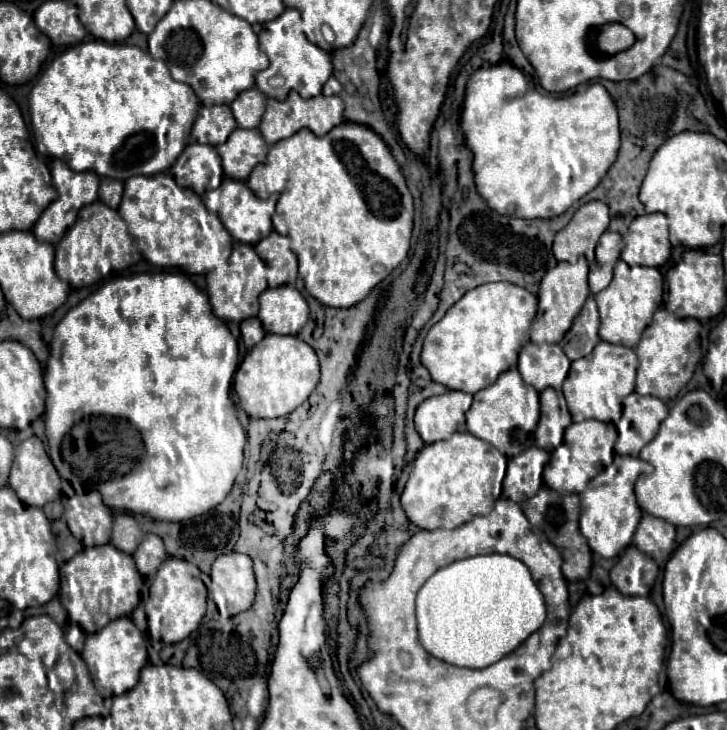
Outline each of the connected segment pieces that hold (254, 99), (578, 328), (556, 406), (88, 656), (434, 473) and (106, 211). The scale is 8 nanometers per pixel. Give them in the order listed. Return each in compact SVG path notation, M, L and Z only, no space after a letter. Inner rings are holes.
M250 88L240 92L240 96L230 104L230 108L240 128L258 128L266 110L266 96L258 88Z
M590 296L582 308L582 312L576 316L572 328L560 342L564 348L564 354L570 360L578 360L582 356L588 356L594 346L600 342L598 338L598 328L600 328L600 314L594 296Z
M554 388L540 394L540 422L536 428L536 446L552 452L562 444L564 428L572 424L568 410L562 406Z
M126 616L120 618L120 620L112 620L100 632L88 634L84 650L82 650L80 656L88 664L88 670L94 678L94 684L96 684L96 690L102 698L118 696L118 694L124 694L130 688L134 688L136 680L138 680L138 674L140 674L140 668L148 662L142 632Z
M460 432L444 442L434 442L422 448L422 452L414 460L412 474L406 482L406 488L400 496L402 508L412 524L416 524L422 530L436 530L436 528L458 528L460 524L466 524L468 520L474 520L476 516L486 516L494 510L496 500L501 497L502 483L506 474L508 457L504 456L494 444L484 442L470 432Z
M100 200L84 206L78 212L76 224L72 228L68 228L68 232L56 244L56 248L58 248L56 250L56 254L58 254L56 274L74 288L90 286L98 280L106 279L112 272L124 270L142 259L152 264L134 246L134 240L130 238L130 232L128 232L128 224L126 224L126 220L122 220L120 212L108 208Z

